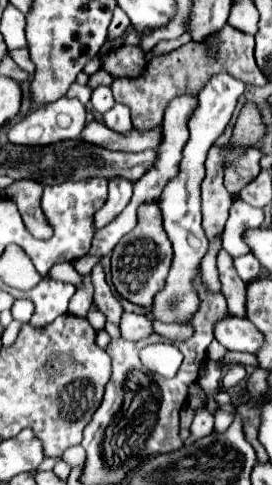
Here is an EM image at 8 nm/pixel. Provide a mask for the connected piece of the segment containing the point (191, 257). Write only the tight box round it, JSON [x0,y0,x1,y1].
[152,74,246,324]

